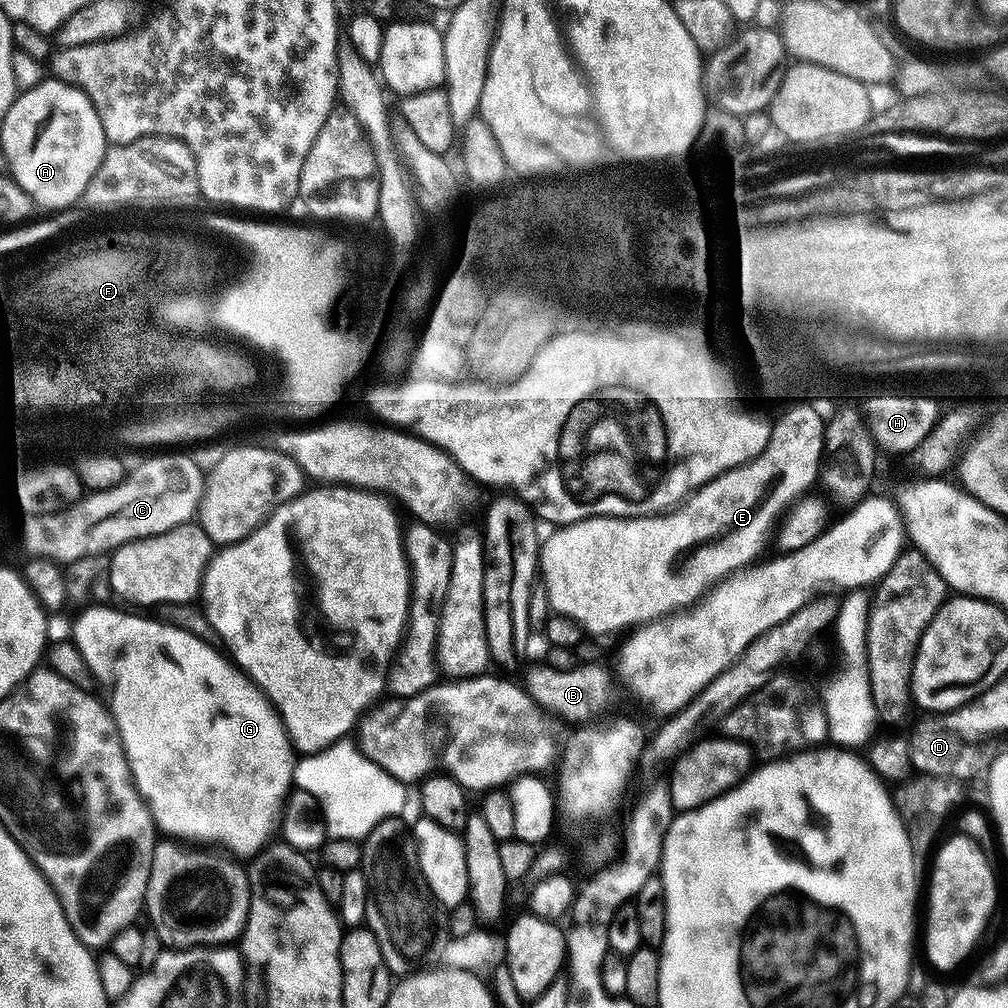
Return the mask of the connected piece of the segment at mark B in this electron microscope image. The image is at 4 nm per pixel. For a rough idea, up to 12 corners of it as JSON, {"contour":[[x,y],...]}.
{"contour":[[536,664],[528,697],[571,726],[588,726],[616,688],[600,664]]}

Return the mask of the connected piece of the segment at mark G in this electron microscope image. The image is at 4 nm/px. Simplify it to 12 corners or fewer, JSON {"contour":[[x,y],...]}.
{"contour":[[86,609],[161,833],[269,843],[297,761],[264,693],[167,622]]}

